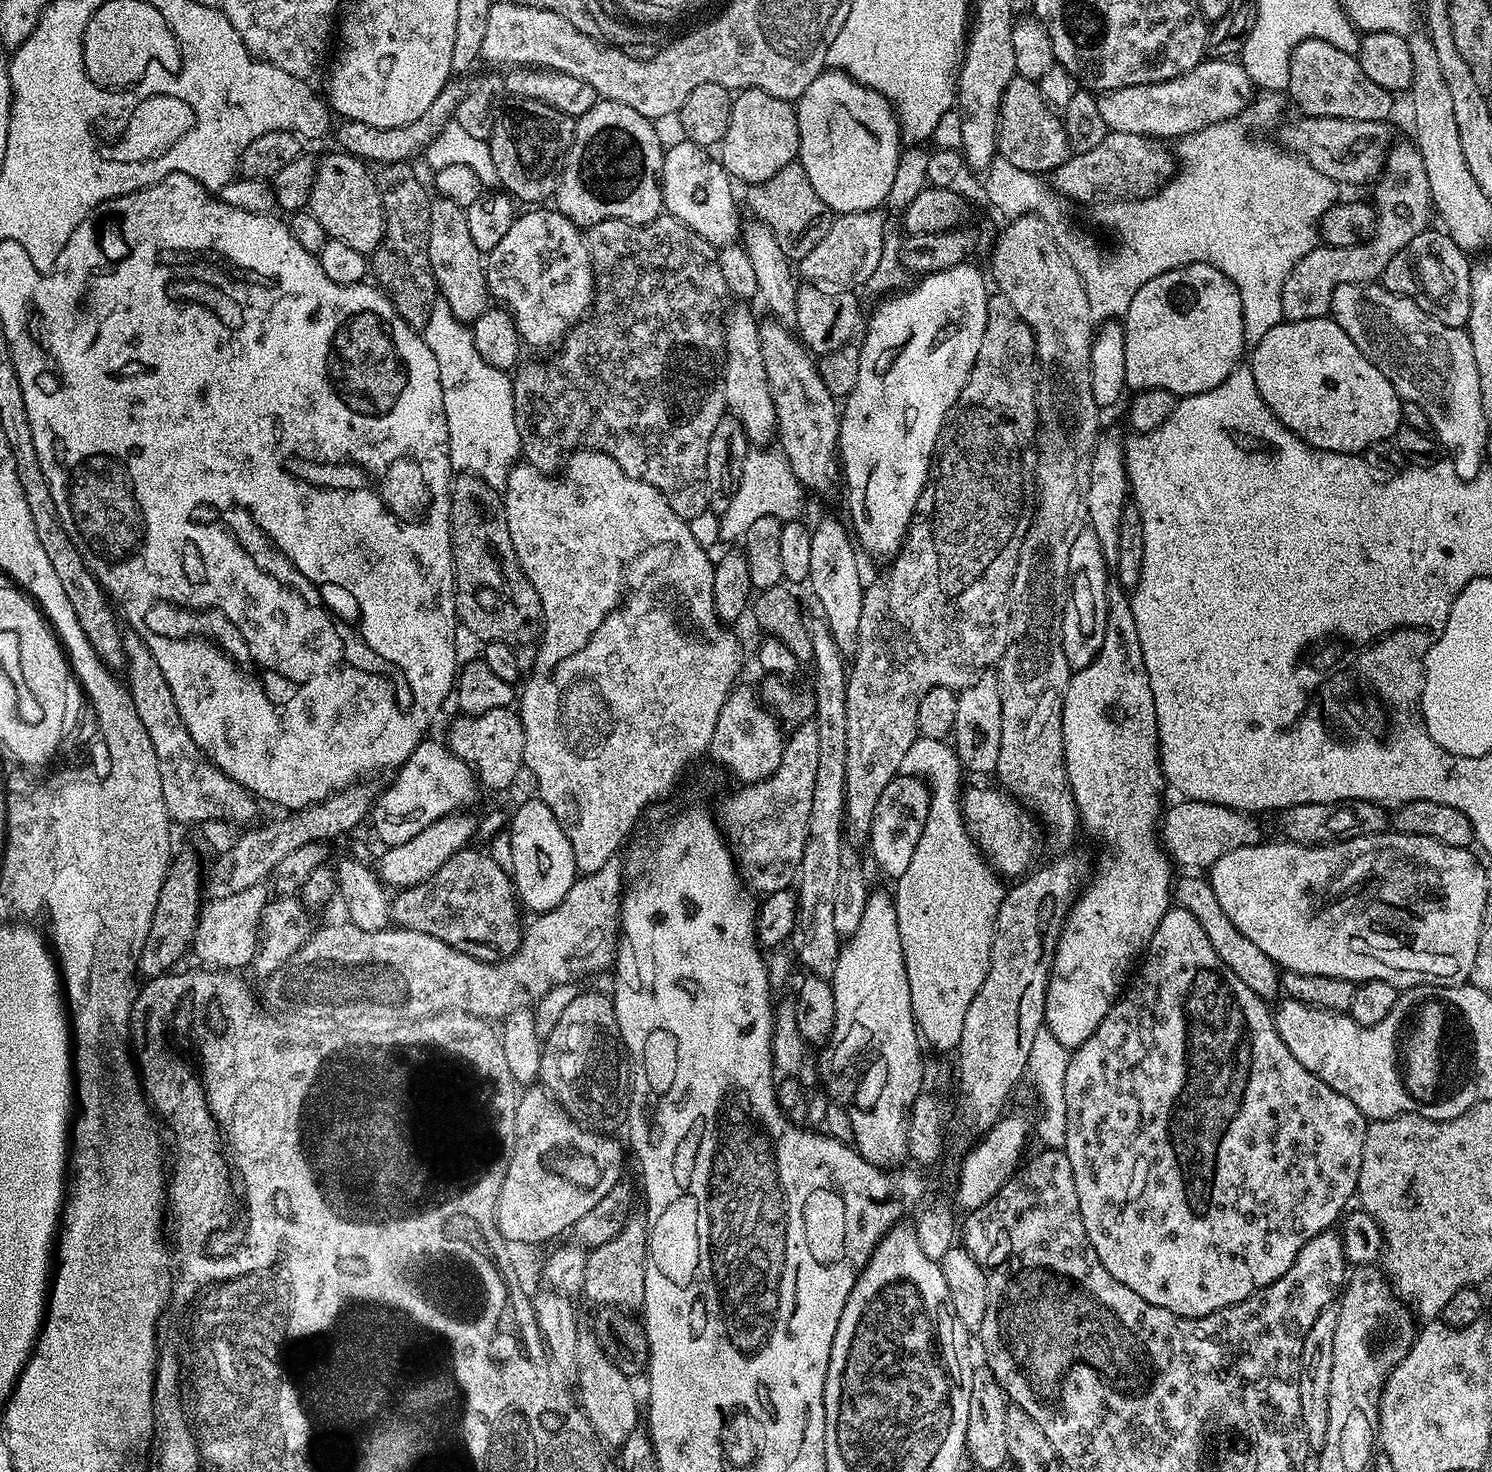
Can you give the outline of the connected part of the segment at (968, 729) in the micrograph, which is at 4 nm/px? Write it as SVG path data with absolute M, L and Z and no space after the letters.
M995 671L981 672L972 683L958 692L958 718L954 718L951 739L961 765L972 772L995 773L998 746L1002 742L1002 694L1000 678Z

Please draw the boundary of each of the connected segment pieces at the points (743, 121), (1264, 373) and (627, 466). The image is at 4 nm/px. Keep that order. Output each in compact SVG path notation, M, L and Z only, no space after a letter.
M745 88L737 91L732 102L730 126L718 145L718 151L718 159L733 181L745 180L745 185L751 186L774 178L774 174L778 174L782 166L793 163L800 155L800 135L795 107L782 98L774 98L774 94L766 94L766 90Z
M1331 315L1309 320L1284 320L1274 330L1263 336L1252 349L1250 367L1254 382L1258 382L1258 394L1270 406L1270 410L1295 436L1307 442L1311 448L1327 452L1363 453L1374 442L1392 440L1402 423L1402 401L1394 386L1350 342L1350 334L1338 326Z
M667 214L657 216L656 219L650 221L648 224L628 224L624 220L603 220L597 224L593 224L591 228L587 229L586 243L588 245L588 257L592 260L592 278L594 281L594 295L590 311L579 323L576 323L569 329L562 343L559 345L558 350L560 350L560 353L558 353L557 356L552 356L549 360L532 360L529 364L521 363L519 367L515 369L514 375L512 376L514 422L518 426L518 438L520 439L520 450L523 459L527 461L527 463L532 464L538 471L552 474L557 471L562 457L565 454L571 453L573 450L581 448L593 452L601 452L610 458L614 458L614 462L618 462L618 466L622 466L622 470L630 478L641 480L658 489L666 498L666 502L670 502L670 510L674 510L674 514L678 514L678 518L690 521L709 509L708 487L704 481L706 478L706 446L710 446L710 434L714 434L714 426L718 426L720 419L726 415L726 405L724 403L724 325L722 323L722 311L726 306L726 303L724 304L724 296L727 297L729 291L727 286L723 284L717 249L710 242L706 242L706 238L702 238L697 232L687 228L681 220L676 220L673 216Z

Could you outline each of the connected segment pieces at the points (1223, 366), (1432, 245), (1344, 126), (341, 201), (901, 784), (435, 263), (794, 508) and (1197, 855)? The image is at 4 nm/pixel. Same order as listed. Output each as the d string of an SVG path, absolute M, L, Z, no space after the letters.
M1188 264L1185 268L1175 268L1166 274L1158 274L1154 278L1150 278L1150 282L1146 282L1146 286L1142 286L1142 290L1138 290L1138 294L1134 294L1134 302L1130 302L1130 310L1122 317L1122 325L1126 342L1126 385L1132 390L1161 388L1177 398L1214 390L1214 386L1221 384L1237 368L1241 363L1240 355L1244 351L1246 352L1242 298L1234 286L1234 282L1230 282L1230 278L1226 278L1226 274L1219 272L1212 264Z
M1432 231L1419 232L1390 258L1382 283L1386 290L1418 302L1418 306L1422 306L1426 314L1438 318L1438 322L1451 328L1464 328L1470 318L1473 265L1468 264L1469 257L1450 239L1447 231Z
M1304 116L1300 118L1297 124L1292 124L1288 128L1288 144L1287 147L1297 154L1303 154L1314 166L1314 170L1318 170L1322 174L1326 174L1326 178L1335 180L1337 185L1344 186L1344 184L1364 184L1367 180L1375 181L1377 177L1385 171L1388 163L1388 153L1394 147L1394 139L1392 140L1391 123L1382 120L1347 120L1346 118L1326 118L1325 116Z
M343 150L335 151L325 160L319 161L307 207L314 218L322 222L322 230L326 230L328 237L346 242L346 246L359 252L371 254L384 237L384 207L380 201L380 192L376 189L373 173L365 161Z
M901 774L892 779L886 790L882 790L882 798L878 798L878 806L874 806L874 822L868 832L867 847L872 848L877 866L891 878L906 874L906 866L910 866L918 838L922 838L931 801L932 794L927 783L918 776Z
M437 195L430 206L430 266L439 293L454 310L458 319L465 322L477 320L490 306L486 264L478 246L474 246L474 238L470 238L470 226L466 223L466 210L442 195Z
M751 449L743 463L743 474L739 480L738 490L730 506L719 515L720 542L732 542L743 539L746 530L755 519L764 517L778 517L785 522L799 519L804 513L804 495L806 490L793 474L793 470L785 457L775 449Z
M1201 800L1179 801L1162 816L1162 843L1171 859L1184 870L1208 870L1222 854L1238 850L1242 846L1258 846L1265 843L1264 824L1259 815L1240 812L1236 808L1218 806Z

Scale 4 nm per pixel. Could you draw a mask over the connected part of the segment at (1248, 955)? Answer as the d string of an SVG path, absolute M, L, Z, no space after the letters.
M1188 874L1185 876L1188 876L1185 880L1177 879L1175 881L1175 903L1181 908L1190 910L1198 918L1198 922L1202 922L1202 930L1206 930L1206 938L1210 938L1210 946L1214 946L1214 954L1218 954L1218 958L1222 958L1222 962L1226 962L1226 966L1230 966L1230 970L1234 970L1235 976L1242 983L1250 986L1250 990L1254 990L1254 994L1259 1000L1272 1002L1274 999L1273 1001L1275 1001L1282 992L1282 976L1278 971L1278 965L1270 958L1270 954L1266 954L1260 947L1254 946L1254 942L1250 942L1250 938L1246 938L1246 934L1239 932L1234 926L1234 922L1230 922L1230 918L1226 918L1226 910L1222 910L1222 906L1218 906L1218 898L1214 898L1211 883L1205 877L1204 880L1200 877L1203 875Z

